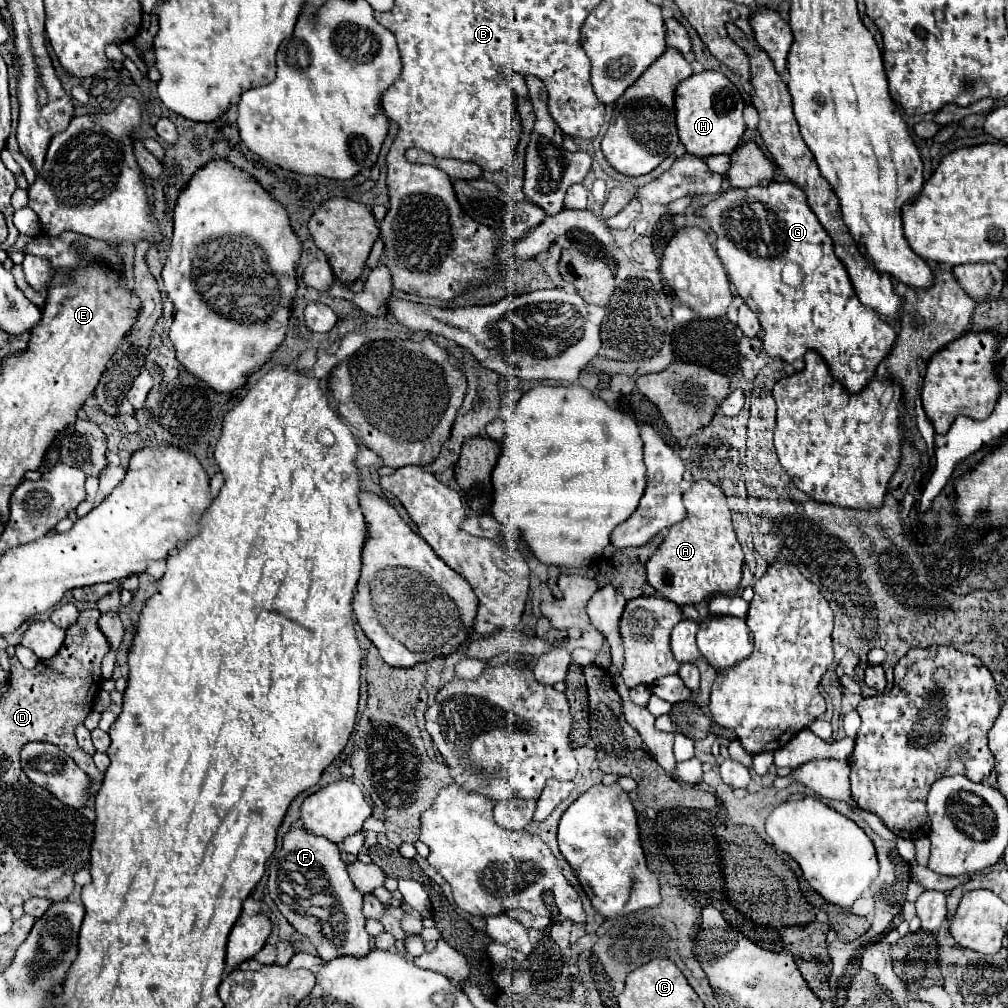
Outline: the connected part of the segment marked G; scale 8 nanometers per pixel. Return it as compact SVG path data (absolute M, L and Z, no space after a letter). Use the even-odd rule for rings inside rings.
M771 182L769 186L747 190L731 188L709 202L699 214L709 220L711 230L717 234L715 250L731 284L743 302L757 314L765 330L765 352L781 358L799 372L805 368L805 352L815 350L827 362L831 376L839 380L847 392L861 392L875 376L879 362L891 352L897 334L875 314L875 310L863 306L855 296L847 270L833 252L833 240L807 204L807 194L793 182Z

